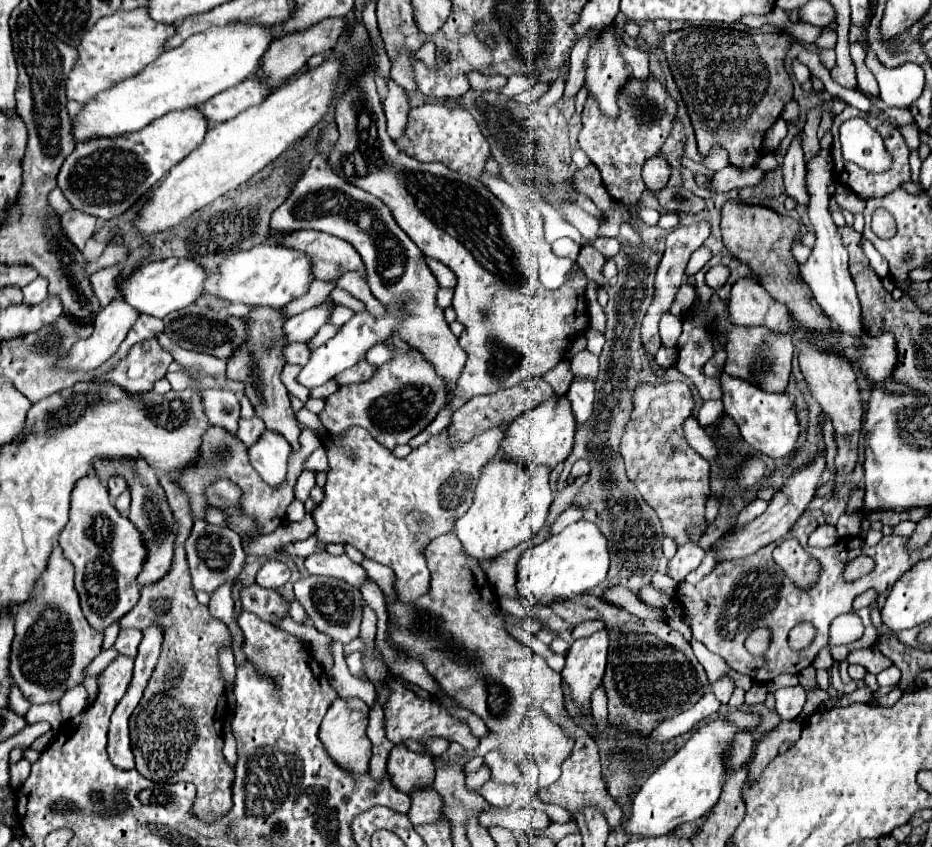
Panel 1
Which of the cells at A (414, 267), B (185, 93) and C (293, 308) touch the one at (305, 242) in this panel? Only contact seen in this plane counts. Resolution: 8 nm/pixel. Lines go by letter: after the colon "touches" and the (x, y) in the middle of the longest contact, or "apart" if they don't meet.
A: touches (331, 235)
B: apart
C: touches (324, 280)

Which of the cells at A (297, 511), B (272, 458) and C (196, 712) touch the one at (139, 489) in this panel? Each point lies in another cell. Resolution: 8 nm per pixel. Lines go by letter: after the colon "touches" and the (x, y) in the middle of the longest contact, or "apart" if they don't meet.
A: apart
B: apart
C: touches (175, 531)

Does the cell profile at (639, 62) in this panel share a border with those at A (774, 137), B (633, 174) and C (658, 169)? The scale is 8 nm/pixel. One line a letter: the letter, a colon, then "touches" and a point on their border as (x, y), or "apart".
A: apart
B: touches (640, 78)
C: apart

